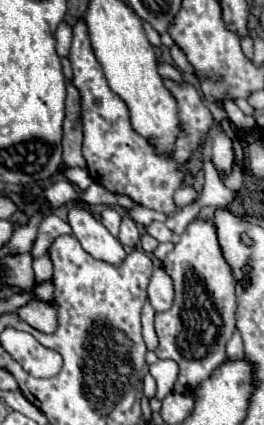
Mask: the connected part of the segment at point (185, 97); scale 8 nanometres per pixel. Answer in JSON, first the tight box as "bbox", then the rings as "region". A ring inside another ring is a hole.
{"bbox":[70,22,212,216],"region":[[[78,22],[74,28],[72,48],[70,48],[70,62],[74,70],[74,86],[78,92],[82,92],[82,126],[84,126],[84,144],[82,154],[86,158],[88,172],[96,184],[102,184],[114,194],[126,194],[134,202],[138,202],[144,208],[152,208],[156,212],[162,212],[170,216],[176,212],[172,194],[180,188],[182,172],[180,168],[190,158],[192,150],[200,146],[212,126],[212,114],[202,104],[202,98],[198,90],[190,84],[174,84],[170,80],[164,80],[166,88],[174,94],[178,108],[180,108],[180,122],[184,126],[184,136],[176,140],[176,150],[172,158],[162,158],[154,154],[152,146],[138,136],[130,126],[130,116],[124,100],[120,100],[106,84],[104,72],[90,48],[88,30],[84,22]]]}

